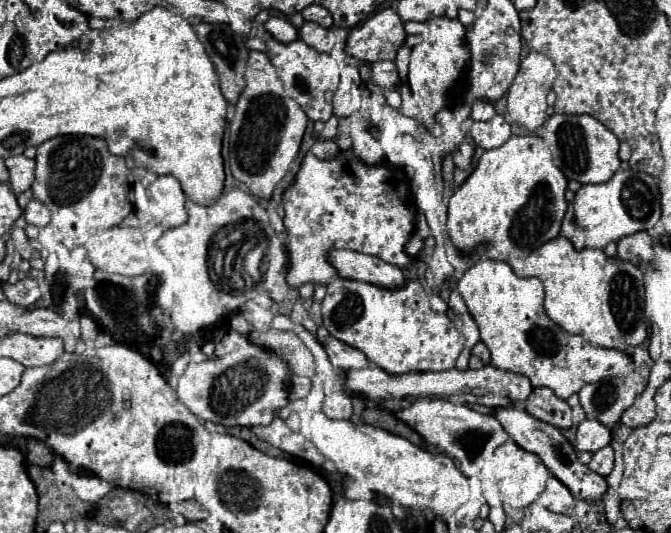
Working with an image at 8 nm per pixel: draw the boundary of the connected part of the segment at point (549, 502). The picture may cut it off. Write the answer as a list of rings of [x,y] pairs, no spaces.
[[[550,476],[544,494],[536,502],[540,506],[546,506],[552,512],[560,512],[560,514],[572,516],[576,498],[570,494],[570,490],[566,490],[566,486],[562,486],[562,482],[558,482],[554,476]]]

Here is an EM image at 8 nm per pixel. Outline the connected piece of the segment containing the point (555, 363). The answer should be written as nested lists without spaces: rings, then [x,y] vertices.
[[[478,260],[474,262],[458,280],[458,292],[464,296],[464,302],[480,328],[480,338],[486,342],[490,350],[490,364],[502,370],[514,370],[518,374],[526,374],[530,384],[546,386],[558,394],[558,398],[566,400],[570,394],[580,392],[584,384],[598,382],[606,376],[626,376],[632,364],[632,356],[618,348],[602,348],[586,342],[578,334],[570,334],[552,322],[544,312],[544,284],[538,278],[520,278],[514,274],[512,266],[504,260]]]

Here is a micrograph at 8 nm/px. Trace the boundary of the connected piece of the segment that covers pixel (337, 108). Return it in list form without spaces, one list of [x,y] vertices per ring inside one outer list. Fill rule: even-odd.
[[[352,86],[350,90],[338,90],[334,94],[334,114],[338,118],[346,118],[352,112],[360,110],[360,102],[362,102],[362,92],[358,86]]]

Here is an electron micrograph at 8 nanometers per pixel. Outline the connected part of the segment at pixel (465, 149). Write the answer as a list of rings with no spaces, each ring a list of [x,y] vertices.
[[[460,144],[458,148],[454,148],[454,152],[452,152],[452,156],[454,156],[454,164],[458,166],[458,168],[468,168],[468,164],[470,164],[470,154],[472,154],[472,144]]]

